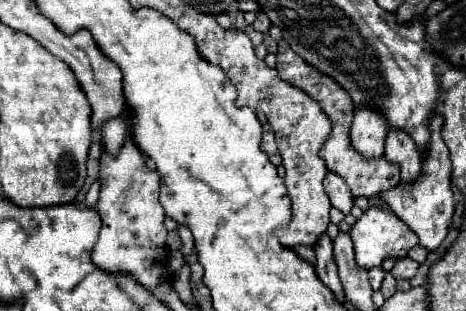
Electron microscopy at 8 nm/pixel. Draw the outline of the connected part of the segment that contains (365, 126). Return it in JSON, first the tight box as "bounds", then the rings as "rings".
{"bounds":[352,107,388,159],"rings":[[[356,107],[352,123],[352,145],[366,159],[376,159],[384,155],[384,141],[388,133],[388,123],[376,111],[368,107]]]}

